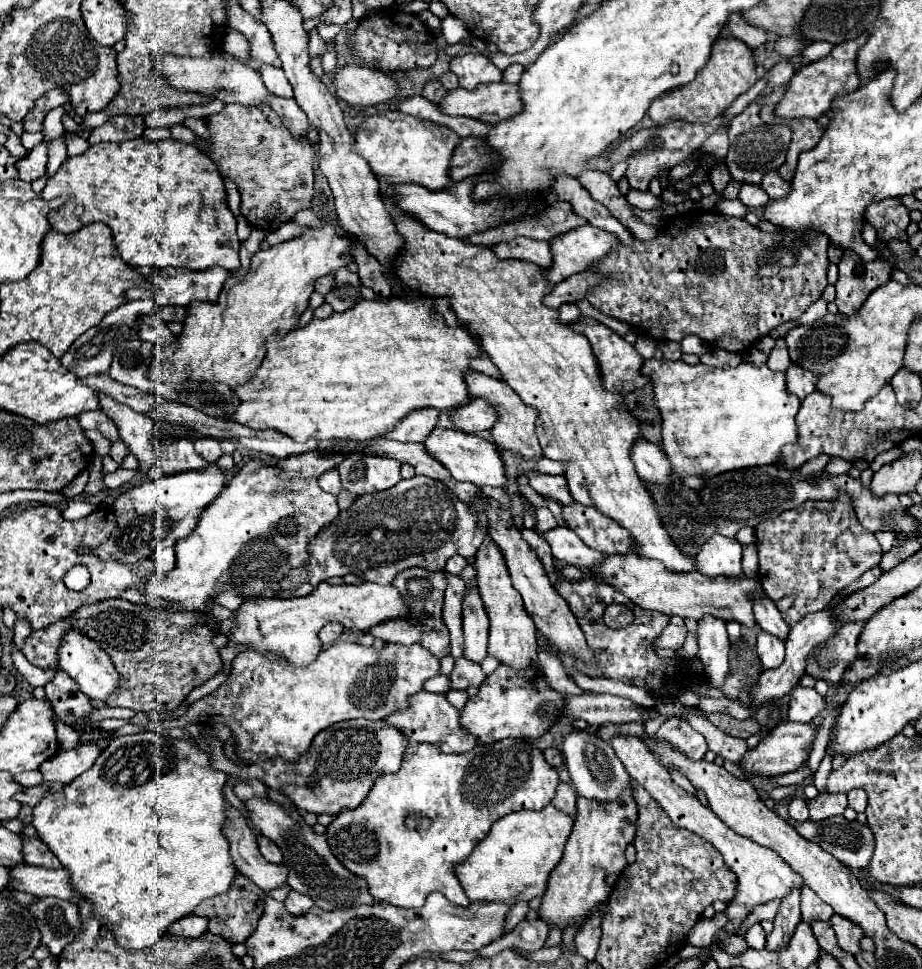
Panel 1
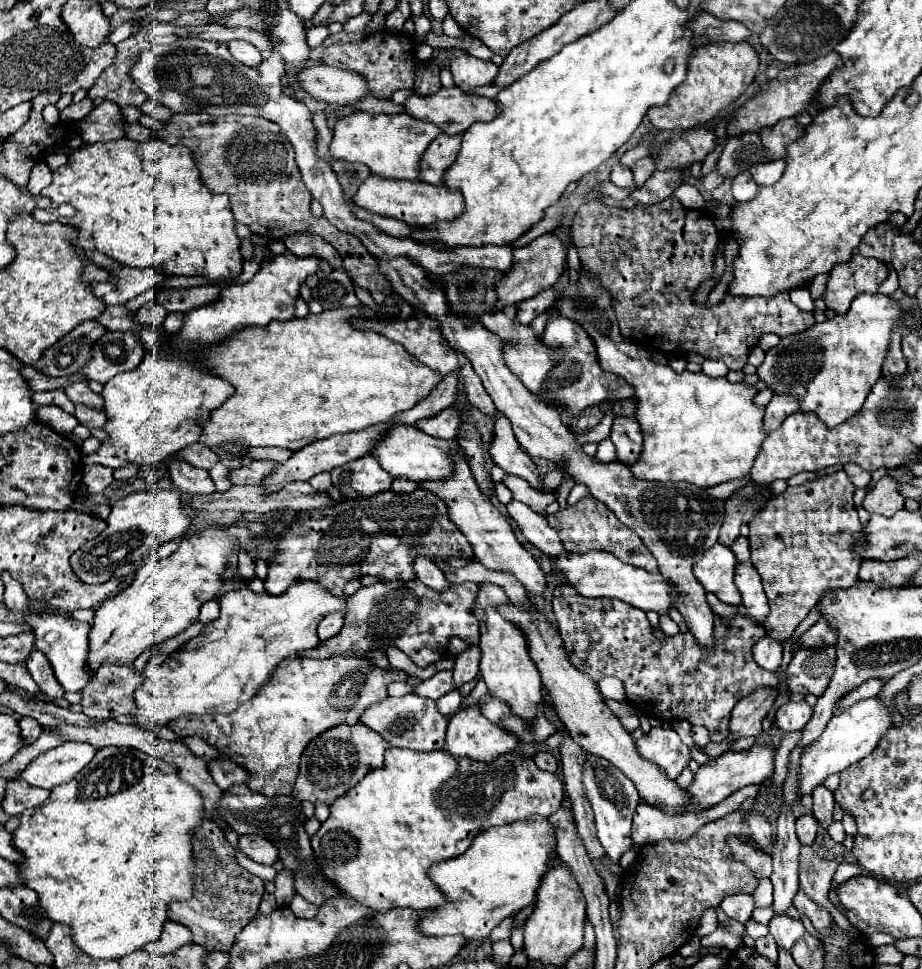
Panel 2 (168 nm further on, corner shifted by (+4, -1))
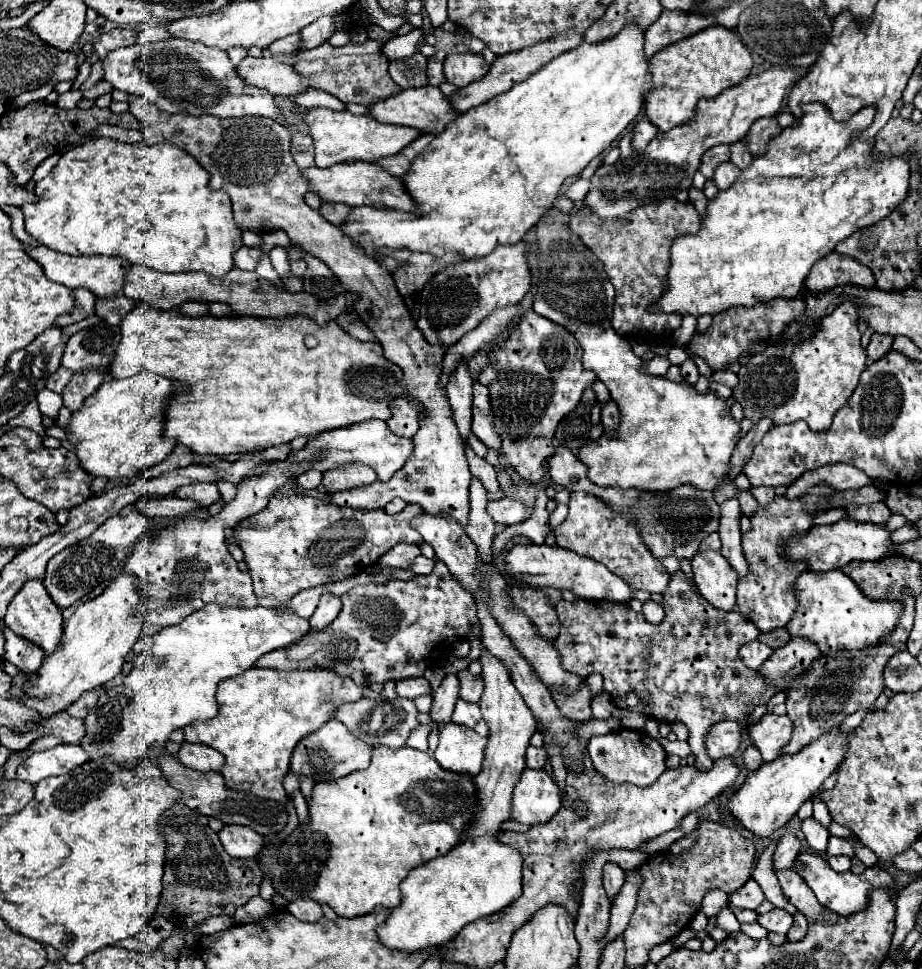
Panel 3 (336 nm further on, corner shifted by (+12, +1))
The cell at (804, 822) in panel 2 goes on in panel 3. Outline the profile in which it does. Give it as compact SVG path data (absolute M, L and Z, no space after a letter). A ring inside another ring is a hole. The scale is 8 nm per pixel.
M787 830L787 834L779 838L777 850L773 854L775 870L779 870L779 868L793 868L793 864L795 864L799 854L801 854L801 840L791 830Z

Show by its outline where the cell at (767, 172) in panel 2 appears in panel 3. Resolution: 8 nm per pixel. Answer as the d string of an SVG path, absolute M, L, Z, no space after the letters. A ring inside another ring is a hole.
M743 142L731 144L731 162L741 170L747 170L751 166L753 156L747 152L747 148L743 148Z

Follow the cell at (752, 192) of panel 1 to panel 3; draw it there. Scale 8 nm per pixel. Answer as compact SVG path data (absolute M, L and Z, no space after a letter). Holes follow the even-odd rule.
M727 162L727 164L721 164L721 166L715 170L713 180L715 180L715 184L717 184L719 190L727 190L727 188L737 180L739 174L741 174L741 170L739 170L735 164Z

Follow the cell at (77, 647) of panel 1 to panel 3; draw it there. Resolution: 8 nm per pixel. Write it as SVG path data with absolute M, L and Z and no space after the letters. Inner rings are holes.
M27 582L17 594L15 598L9 602L7 614L5 614L5 624L21 638L37 644L39 648L45 650L45 654L55 652L61 644L63 644L63 614L61 610L55 606L55 602L51 600L51 596L47 594L43 582Z

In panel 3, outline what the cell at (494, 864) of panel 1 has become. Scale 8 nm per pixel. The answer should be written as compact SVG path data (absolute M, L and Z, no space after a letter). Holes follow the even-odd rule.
M497 834L477 836L455 846L445 856L413 868L401 882L401 904L379 928L389 948L423 950L453 940L467 924L493 916L521 896L523 858L517 848L503 844Z

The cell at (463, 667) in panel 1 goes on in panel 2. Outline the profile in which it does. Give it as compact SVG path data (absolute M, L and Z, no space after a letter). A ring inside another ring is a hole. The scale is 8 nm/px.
M437 672L433 678L421 682L419 686L415 686L413 692L423 696L423 698L437 700L437 698L445 696L451 690L453 690L453 672Z

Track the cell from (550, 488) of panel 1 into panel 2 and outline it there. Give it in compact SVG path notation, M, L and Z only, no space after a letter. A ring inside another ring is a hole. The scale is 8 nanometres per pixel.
M497 414L493 434L495 436L493 436L491 444L489 444L489 454L491 454L493 462L499 464L505 472L521 476L533 488L541 490L537 466L533 464L531 456L527 452L523 452L523 448L515 440L515 434L511 430L511 422L503 414Z

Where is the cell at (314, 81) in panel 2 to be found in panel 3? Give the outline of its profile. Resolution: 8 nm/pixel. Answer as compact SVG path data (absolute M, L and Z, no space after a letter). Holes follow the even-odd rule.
M247 56L237 68L239 76L243 76L247 84L267 88L267 92L275 92L281 96L299 96L301 92L311 88L307 76L301 76L299 72L295 72L293 66L275 62L273 58Z

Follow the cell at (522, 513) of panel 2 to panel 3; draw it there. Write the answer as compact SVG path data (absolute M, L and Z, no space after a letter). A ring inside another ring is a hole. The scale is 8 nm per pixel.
M501 498L497 502L491 502L489 500L489 506L491 506L491 518L499 524L505 524L505 526L511 526L511 524L521 524L525 520L525 504L519 502L519 500L513 500L513 498Z

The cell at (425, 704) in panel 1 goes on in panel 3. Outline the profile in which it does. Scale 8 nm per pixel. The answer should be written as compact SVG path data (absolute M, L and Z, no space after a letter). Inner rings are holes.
M363 698L351 704L343 704L339 710L335 710L335 716L339 722L343 722L347 728L351 728L351 732L355 732L355 736L359 736L361 740L367 740L367 744L371 744L373 748L377 746L387 746L387 748L403 748L407 736L419 726L417 720L417 708L413 704L413 700L409 698L395 698L395 700L387 700L387 698Z

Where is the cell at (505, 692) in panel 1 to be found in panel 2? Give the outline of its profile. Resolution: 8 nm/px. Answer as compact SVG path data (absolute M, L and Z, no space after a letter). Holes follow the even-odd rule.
M475 704L467 710L459 710L449 720L447 736L445 736L445 752L449 752L455 758L471 758L471 760L481 760L481 762L493 762L499 754L507 754L507 752L515 750L517 742L519 740L515 736L511 736L503 728L499 728L497 724L487 722L487 718L479 710L479 704Z

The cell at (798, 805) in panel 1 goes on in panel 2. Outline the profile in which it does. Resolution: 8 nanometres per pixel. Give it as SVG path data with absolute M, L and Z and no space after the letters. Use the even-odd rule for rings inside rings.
M802 845L800 848L799 864L801 864L799 866L799 880L801 880L801 888L805 890L805 894L809 898L813 898L819 906L825 906L831 912L838 927L849 934L858 934L858 930L829 902L831 880L833 880L833 874L839 864L833 860L819 858L813 852L813 848L806 845Z

